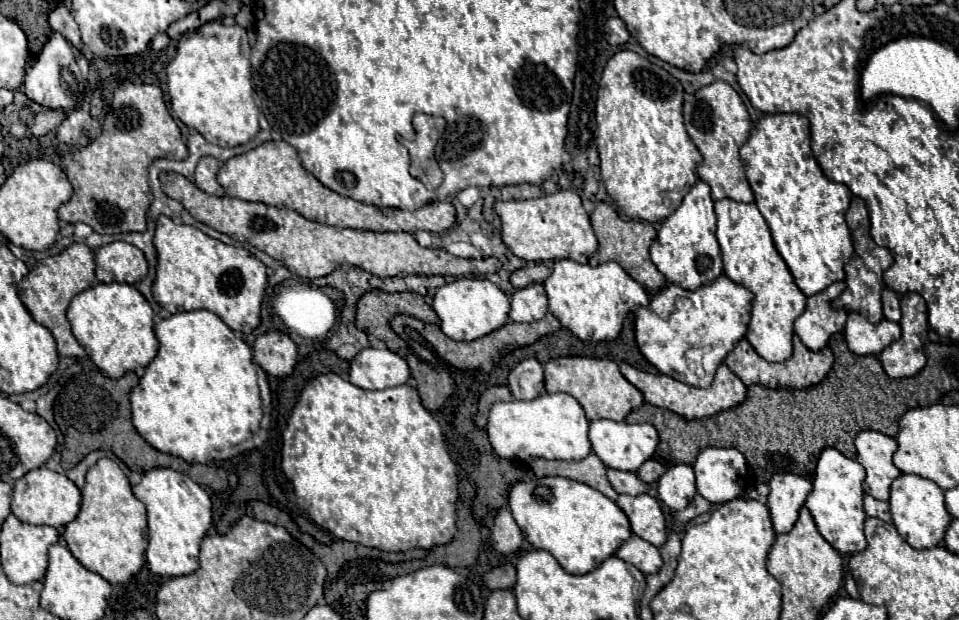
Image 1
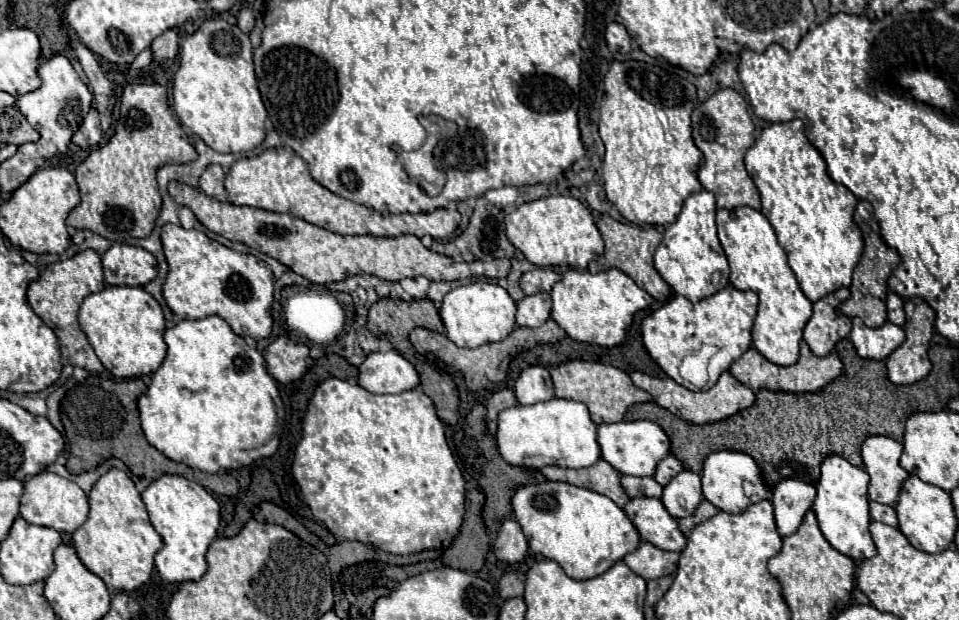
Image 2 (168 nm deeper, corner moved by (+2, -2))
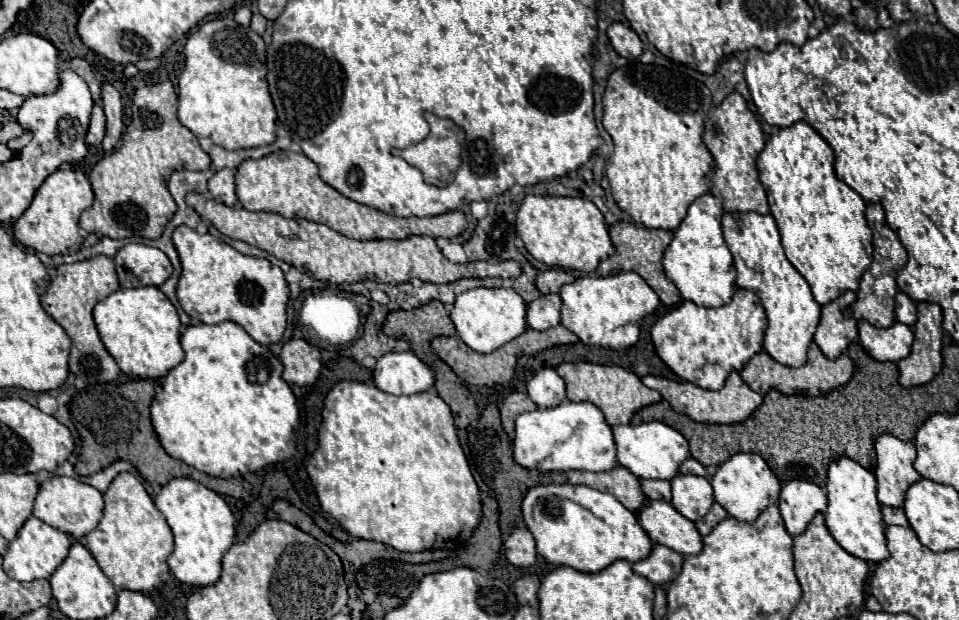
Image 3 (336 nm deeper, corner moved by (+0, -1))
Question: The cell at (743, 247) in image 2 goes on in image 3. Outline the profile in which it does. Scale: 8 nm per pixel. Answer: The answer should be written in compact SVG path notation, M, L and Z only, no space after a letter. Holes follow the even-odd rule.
M756 212L724 214L724 240L734 256L738 270L736 284L752 290L760 300L768 316L768 330L764 336L764 350L784 366L804 366L808 360L808 346L814 338L820 322L822 306L814 300L812 290L804 276L788 262L774 218Z

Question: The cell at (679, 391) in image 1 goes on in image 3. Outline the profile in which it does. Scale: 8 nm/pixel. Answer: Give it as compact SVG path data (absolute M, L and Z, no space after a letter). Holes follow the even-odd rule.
M732 372L726 380L726 384L712 392L712 390L704 390L696 384L690 382L674 382L662 376L644 376L642 382L652 388L658 390L662 394L664 400L670 402L670 406L680 412L680 414L688 414L692 420L696 422L714 422L714 424L736 424L736 422L744 422L760 404L762 404L762 396L758 392L754 392L738 372Z

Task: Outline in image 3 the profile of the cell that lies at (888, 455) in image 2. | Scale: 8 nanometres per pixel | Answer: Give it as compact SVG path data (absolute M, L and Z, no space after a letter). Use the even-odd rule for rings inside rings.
M884 434L876 440L876 456L874 474L878 480L878 500L884 506L900 508L910 484L920 480L920 474L914 470L916 448L912 442Z

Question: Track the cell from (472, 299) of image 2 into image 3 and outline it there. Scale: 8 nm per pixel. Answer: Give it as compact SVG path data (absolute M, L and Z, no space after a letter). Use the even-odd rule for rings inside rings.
M474 288L456 298L450 318L466 346L476 352L494 352L526 330L526 302L512 288Z

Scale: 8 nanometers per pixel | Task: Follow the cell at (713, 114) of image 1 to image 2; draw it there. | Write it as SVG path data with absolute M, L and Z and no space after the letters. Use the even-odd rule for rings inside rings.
M718 89L710 99L696 105L692 111L692 137L704 153L704 165L698 171L702 187L716 197L716 205L734 209L748 205L760 209L760 195L750 175L744 169L744 153L754 143L754 123L746 101L734 89Z

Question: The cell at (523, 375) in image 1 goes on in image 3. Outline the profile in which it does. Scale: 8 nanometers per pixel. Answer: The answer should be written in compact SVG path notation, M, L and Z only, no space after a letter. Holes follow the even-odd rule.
M542 368L528 382L528 396L538 404L538 408L554 408L566 400L564 380L554 368Z

